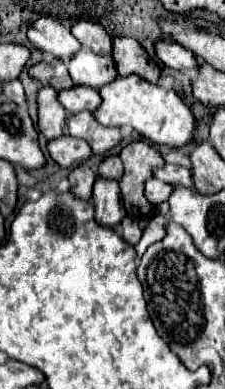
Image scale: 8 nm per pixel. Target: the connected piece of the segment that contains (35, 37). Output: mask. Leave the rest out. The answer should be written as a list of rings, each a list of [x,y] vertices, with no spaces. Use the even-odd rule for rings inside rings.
[[[39,17],[29,27],[27,37],[35,47],[39,47],[41,51],[47,51],[53,57],[59,57],[63,61],[67,61],[69,55],[73,55],[73,51],[81,49],[79,41],[71,35],[71,31],[51,17]]]

